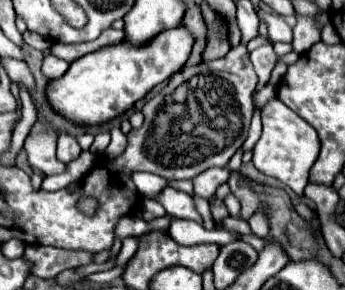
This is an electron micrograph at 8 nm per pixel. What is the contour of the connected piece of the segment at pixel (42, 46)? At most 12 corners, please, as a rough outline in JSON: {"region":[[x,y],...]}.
{"region":[[24,32],[24,42],[28,46],[42,50],[50,50],[54,44],[44,36],[30,32]]}

